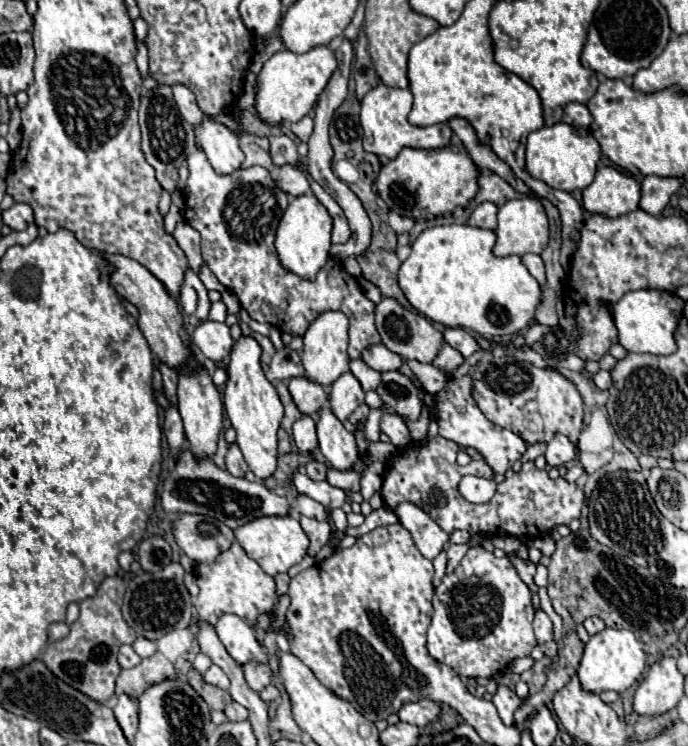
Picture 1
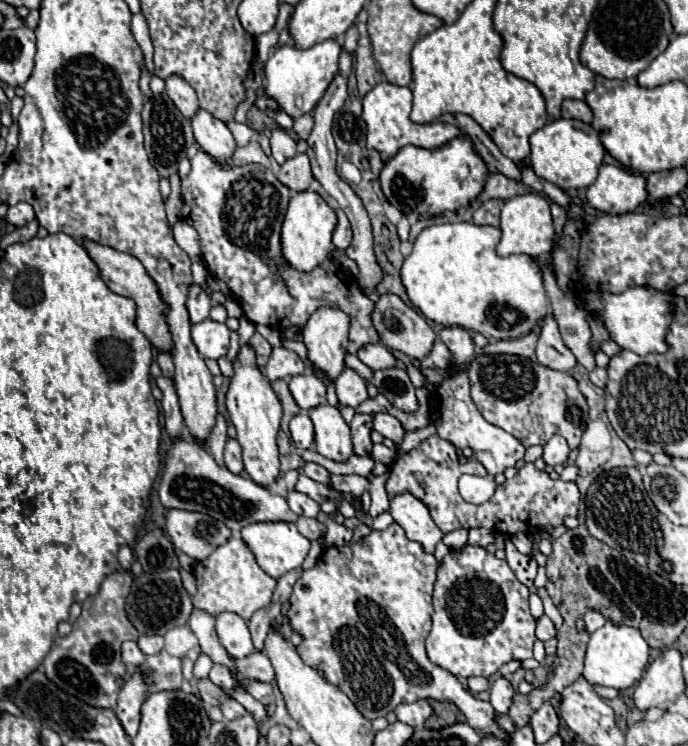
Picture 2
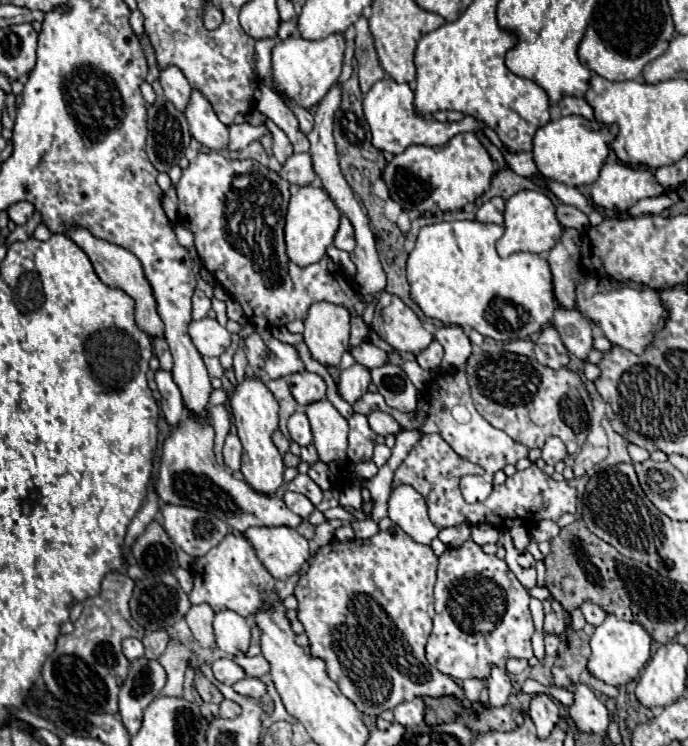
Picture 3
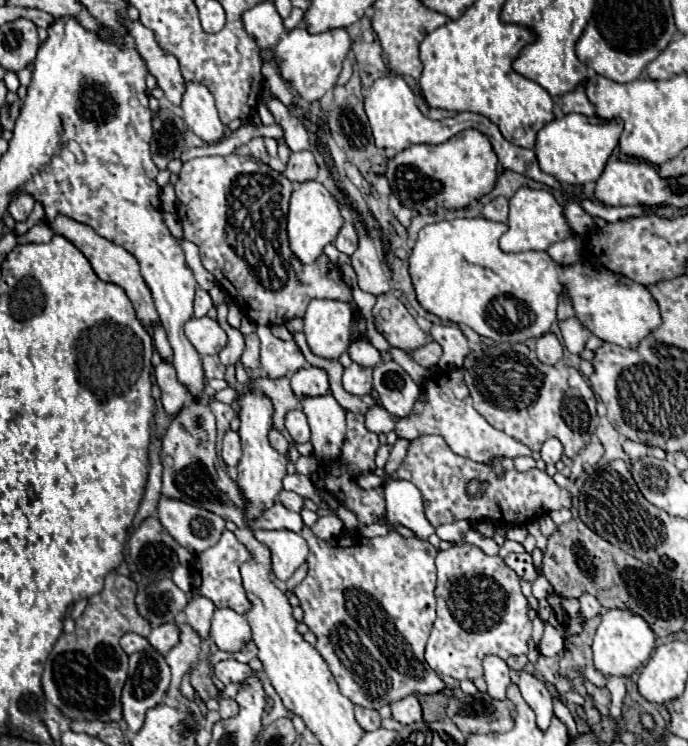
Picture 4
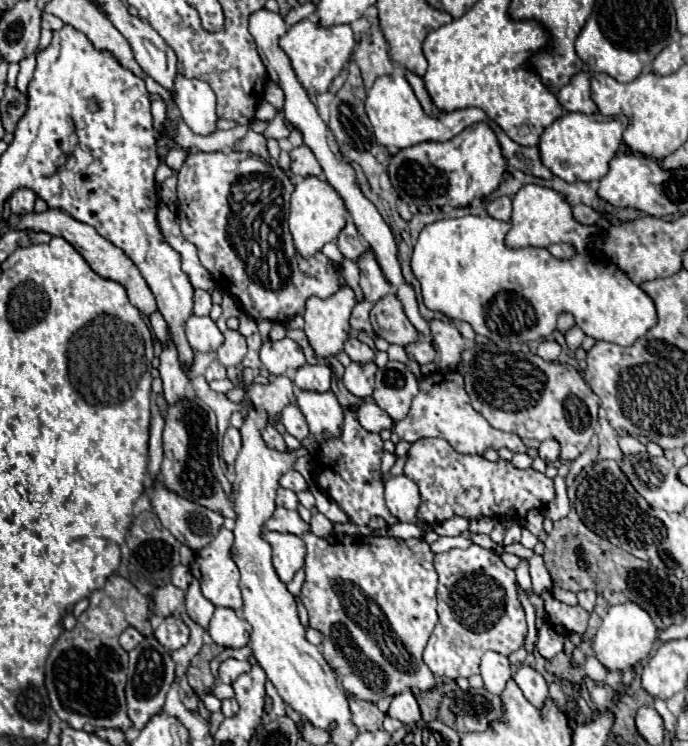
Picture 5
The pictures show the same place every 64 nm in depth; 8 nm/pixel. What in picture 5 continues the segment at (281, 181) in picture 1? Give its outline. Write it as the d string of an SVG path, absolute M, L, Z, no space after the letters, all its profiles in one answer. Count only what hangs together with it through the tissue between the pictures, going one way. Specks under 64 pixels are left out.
M308 146L294 148L290 152L290 158L292 158L292 164L290 164L290 174L292 176L320 176L322 174L322 168L320 168L318 160Z

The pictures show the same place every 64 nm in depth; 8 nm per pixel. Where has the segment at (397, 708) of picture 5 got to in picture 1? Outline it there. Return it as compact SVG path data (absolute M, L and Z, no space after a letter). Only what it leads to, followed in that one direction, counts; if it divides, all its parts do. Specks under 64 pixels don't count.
M424 698L424 700L412 702L412 704L404 704L400 708L398 716L400 716L402 722L408 722L408 724L424 728L426 724L430 724L430 722L440 718L440 706L436 702Z

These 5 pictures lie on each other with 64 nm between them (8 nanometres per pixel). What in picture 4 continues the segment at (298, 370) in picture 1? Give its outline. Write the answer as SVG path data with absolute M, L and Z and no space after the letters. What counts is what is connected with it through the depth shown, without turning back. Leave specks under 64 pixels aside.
M258 326L256 334L262 340L262 368L270 378L282 378L290 372L306 368L308 362L304 360L296 342L284 342L272 336L268 326Z

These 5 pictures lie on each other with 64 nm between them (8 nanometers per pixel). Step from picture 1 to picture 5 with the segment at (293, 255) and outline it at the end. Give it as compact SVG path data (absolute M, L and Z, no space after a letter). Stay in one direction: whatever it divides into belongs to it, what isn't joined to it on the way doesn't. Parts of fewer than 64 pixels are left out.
M314 176L298 180L296 192L292 192L290 218L288 218L296 252L304 258L310 258L316 252L320 252L326 242L334 242L346 224L344 210L346 210L344 200L340 198L340 194L336 194L336 190L328 182L322 182Z

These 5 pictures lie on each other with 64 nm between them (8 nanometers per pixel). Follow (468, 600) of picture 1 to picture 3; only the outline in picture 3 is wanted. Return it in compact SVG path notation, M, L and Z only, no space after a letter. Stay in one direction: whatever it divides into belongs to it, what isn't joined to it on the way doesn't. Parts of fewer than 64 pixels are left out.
M472 540L464 542L458 548L448 548L440 556L438 580L434 586L436 616L432 634L426 644L428 662L456 680L466 680L466 678L488 678L490 670L494 666L504 666L508 658L530 660L534 656L530 642L534 634L534 624L528 610L528 600L530 600L528 590L518 582L518 578L510 572L506 562L500 560L498 556L486 554Z

